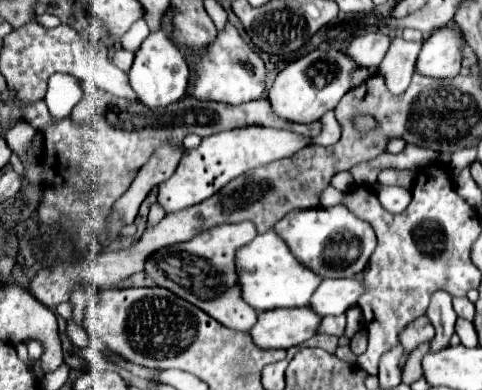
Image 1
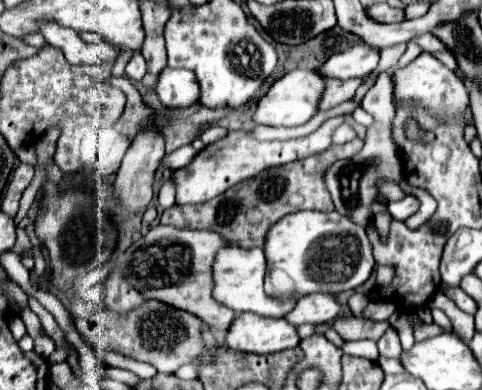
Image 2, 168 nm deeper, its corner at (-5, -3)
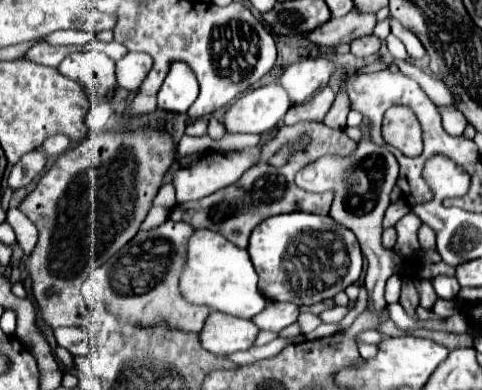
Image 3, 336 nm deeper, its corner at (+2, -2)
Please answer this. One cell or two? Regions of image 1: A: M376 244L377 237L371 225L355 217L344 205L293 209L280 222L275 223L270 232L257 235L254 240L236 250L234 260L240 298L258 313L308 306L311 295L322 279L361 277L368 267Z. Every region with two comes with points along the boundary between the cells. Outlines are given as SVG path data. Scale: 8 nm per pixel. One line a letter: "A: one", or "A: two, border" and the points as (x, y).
A: two, border (272, 228), (290, 253), (321, 279)

